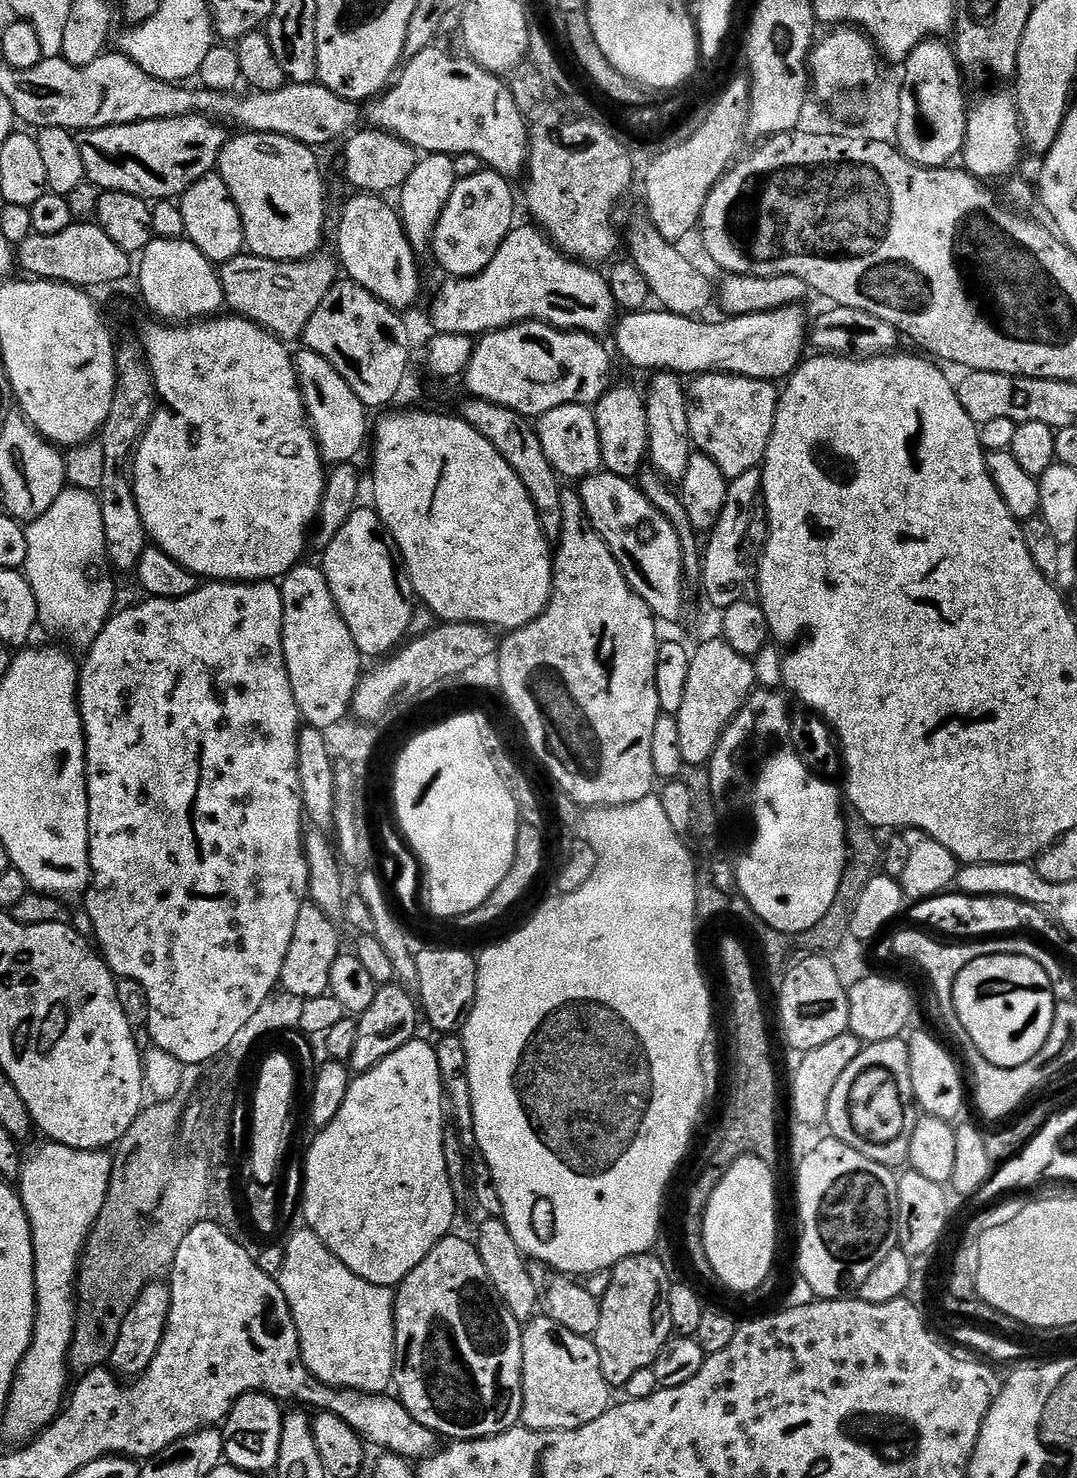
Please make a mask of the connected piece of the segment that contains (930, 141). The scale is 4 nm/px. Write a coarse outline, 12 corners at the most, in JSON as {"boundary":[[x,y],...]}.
{"boundary":[[951,43],[903,65],[898,151],[923,168],[961,155],[970,104]]}

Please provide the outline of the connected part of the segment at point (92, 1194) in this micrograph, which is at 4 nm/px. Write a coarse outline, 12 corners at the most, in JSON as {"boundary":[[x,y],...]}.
{"boundary":[[44,1142],[18,1191],[36,1333],[2,1409],[36,1439],[70,1388],[76,1277],[113,1157]]}

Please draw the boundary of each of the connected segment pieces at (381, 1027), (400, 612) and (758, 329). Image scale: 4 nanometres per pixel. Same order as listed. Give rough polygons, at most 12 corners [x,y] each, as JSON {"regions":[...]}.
{"regions":[[[393,982],[359,1013],[353,1073],[417,1039],[418,1000]],[[357,507],[322,567],[361,657],[412,628],[400,548]],[[800,304],[707,324],[629,312],[636,368],[787,381],[805,359]]]}

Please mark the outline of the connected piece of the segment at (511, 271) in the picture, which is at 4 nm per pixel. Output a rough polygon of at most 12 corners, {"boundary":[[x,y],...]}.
{"boundary":[[519,225],[486,270],[445,279],[438,334],[530,321],[604,336],[607,277]]}

